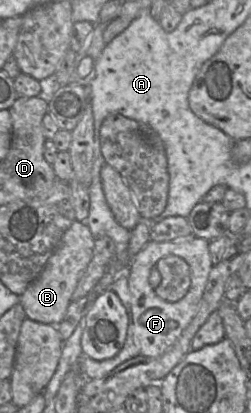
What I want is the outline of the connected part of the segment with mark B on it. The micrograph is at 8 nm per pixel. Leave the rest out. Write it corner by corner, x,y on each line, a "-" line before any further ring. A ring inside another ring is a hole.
74,220
63,234
41,273
19,296
19,302
25,310
26,318
44,324
58,325
65,317
78,281
94,254
95,238
89,227
86,222

